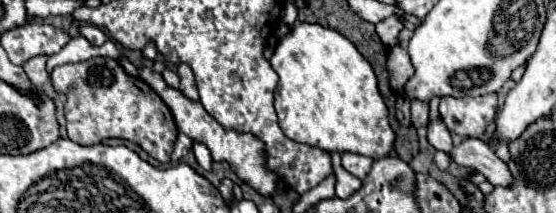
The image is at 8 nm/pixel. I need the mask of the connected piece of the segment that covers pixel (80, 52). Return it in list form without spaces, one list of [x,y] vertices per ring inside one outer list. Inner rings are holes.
[[[75,37],[75,39],[71,39],[59,53],[55,53],[55,55],[51,55],[51,57],[47,59],[47,71],[51,73],[53,67],[57,67],[57,65],[79,63],[79,61],[87,61],[87,59],[91,59],[91,57],[103,57],[103,55],[117,59],[117,57],[119,57],[117,45],[115,45],[113,41],[107,41],[105,45],[95,47],[95,45],[91,45],[85,37]]]

